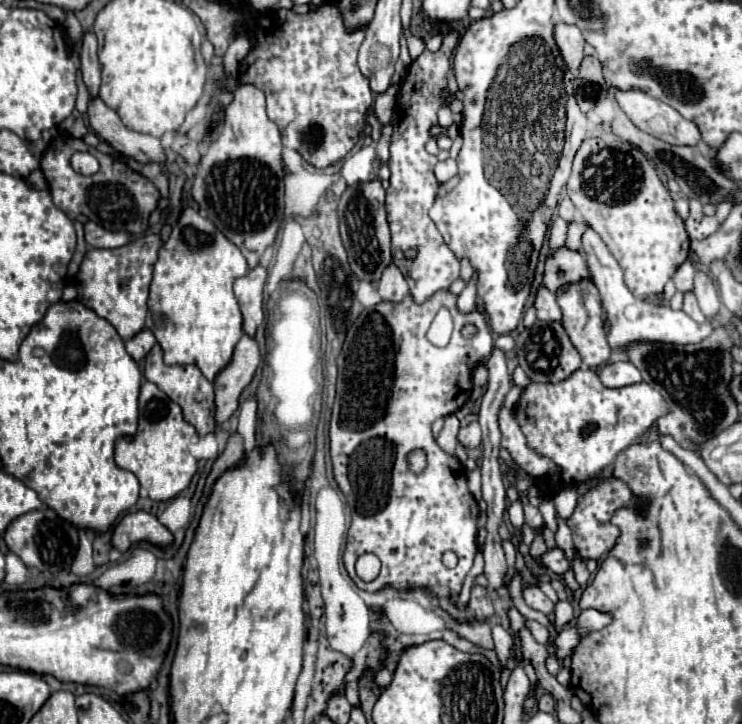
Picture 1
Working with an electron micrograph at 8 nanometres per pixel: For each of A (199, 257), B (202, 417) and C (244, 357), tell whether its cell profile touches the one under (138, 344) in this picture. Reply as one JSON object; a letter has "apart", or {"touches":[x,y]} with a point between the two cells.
{"A":{"touches":[152,333]},"B":{"touches":[148,354]},"C":"apart"}

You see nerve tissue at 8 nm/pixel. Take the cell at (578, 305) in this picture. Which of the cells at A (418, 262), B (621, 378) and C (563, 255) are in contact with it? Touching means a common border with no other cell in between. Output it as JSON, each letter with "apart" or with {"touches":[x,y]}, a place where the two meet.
{"A":"apart","B":{"touches":[604,364]},"C":{"touches":[572,282]}}

